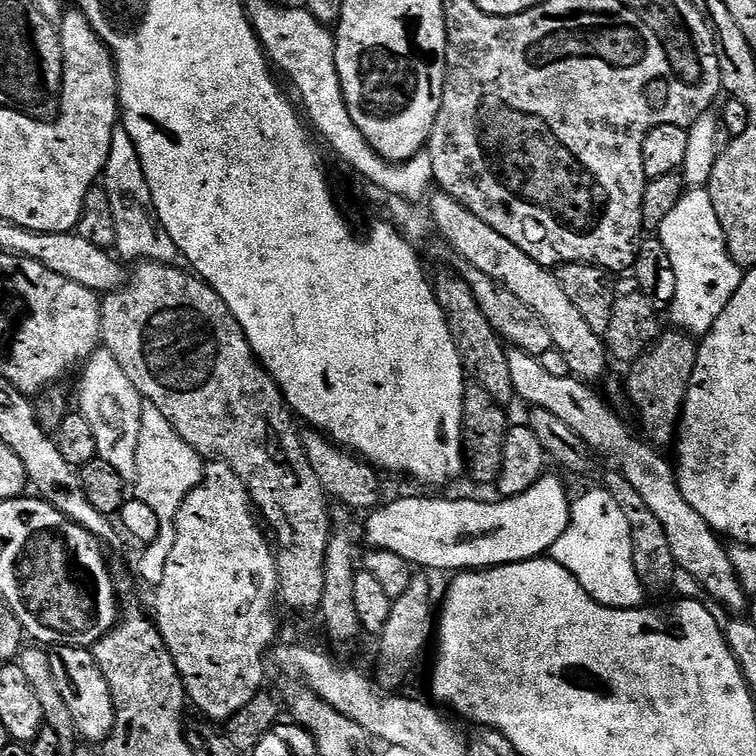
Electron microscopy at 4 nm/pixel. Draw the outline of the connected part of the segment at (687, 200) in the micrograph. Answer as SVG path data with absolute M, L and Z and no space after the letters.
M707 187L691 188L670 210L666 222L662 222L658 239L670 254L670 266L674 266L674 302L670 305L672 320L677 329L693 338L702 338L718 322L718 314L726 310L726 302L734 298L740 285L742 269L730 258L718 214L714 214L714 202L710 202Z

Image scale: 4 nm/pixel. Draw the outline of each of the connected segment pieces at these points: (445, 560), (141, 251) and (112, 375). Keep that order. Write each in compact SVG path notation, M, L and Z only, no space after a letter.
M545 474L538 482L534 482L534 486L530 486L530 490L526 490L526 494L496 498L493 504L487 504L484 500L431 500L428 496L400 496L397 500L390 501L389 504L387 502L381 503L375 510L367 513L366 519L368 521L364 524L364 540L368 543L369 549L386 550L390 554L398 554L398 558L410 562L417 569L429 570L428 568L433 568L436 572L459 574L465 570L483 570L485 568L497 568L503 564L517 564L523 560L534 560L551 553L554 542L558 542L558 538L562 536L562 530L566 530L566 526L570 522L571 513L570 495L568 496L567 490L564 489L563 482L552 474Z
M117 126L114 138L110 138L110 154L106 158L102 186L114 209L115 251L125 261L172 264L178 256L176 243L174 238L170 238L170 234L166 234L166 226L162 226L158 218L158 210L154 206L154 198L142 170L140 155L123 126Z
M103 346L97 347L88 357L82 368L83 372L78 410L94 430L97 457L109 466L114 466L114 470L122 474L125 482L135 481L138 466L138 433L142 430L142 410L146 401L133 382L126 378L122 366L118 366L118 358L114 358L114 354L110 354Z

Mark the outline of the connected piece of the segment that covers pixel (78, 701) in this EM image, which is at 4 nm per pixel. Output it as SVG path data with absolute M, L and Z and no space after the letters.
M69 644L55 645L48 652L48 657L50 671L54 673L54 682L58 682L58 694L62 694L62 702L66 702L70 714L74 714L79 739L92 746L103 745L111 736L116 719L112 691L102 670L98 670L98 662L89 649L75 648Z

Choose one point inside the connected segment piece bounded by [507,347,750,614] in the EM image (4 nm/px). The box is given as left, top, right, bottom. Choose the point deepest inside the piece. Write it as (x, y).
(698, 550)

